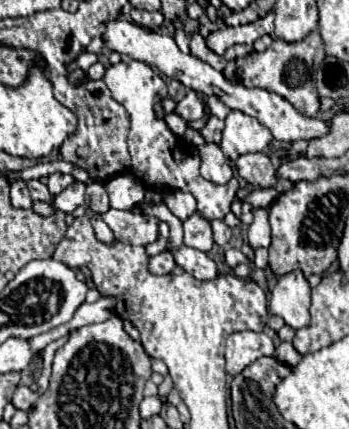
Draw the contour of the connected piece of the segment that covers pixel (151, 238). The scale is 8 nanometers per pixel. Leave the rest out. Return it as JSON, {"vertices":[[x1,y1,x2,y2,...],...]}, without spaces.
{"vertices":[[112,207,106,213,100,213,100,217,112,229,118,241,124,241,130,245,148,245,158,239,156,217,144,217,132,211,120,211]]}

